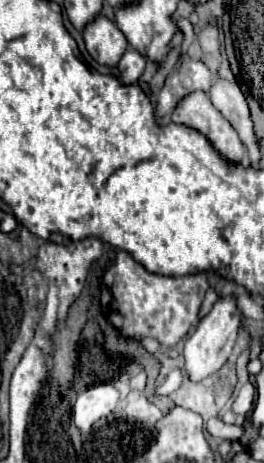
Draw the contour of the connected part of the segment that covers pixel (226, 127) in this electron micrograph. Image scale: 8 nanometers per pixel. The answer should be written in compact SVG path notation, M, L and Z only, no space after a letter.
M202 90L190 92L184 96L174 112L168 116L170 122L186 124L190 128L200 130L204 136L212 140L212 144L222 152L224 158L242 162L246 158L246 148L238 138L234 126L214 108L208 94Z

